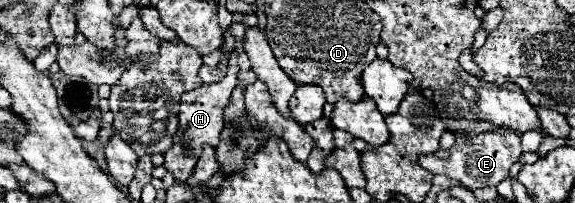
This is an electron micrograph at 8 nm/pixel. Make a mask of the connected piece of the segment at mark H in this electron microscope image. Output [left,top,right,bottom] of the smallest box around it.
[164,51,240,183]

